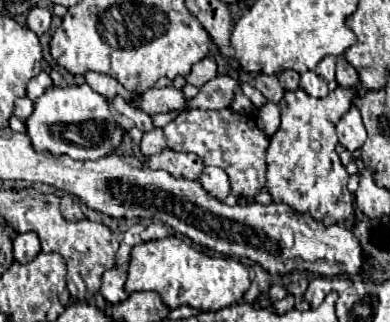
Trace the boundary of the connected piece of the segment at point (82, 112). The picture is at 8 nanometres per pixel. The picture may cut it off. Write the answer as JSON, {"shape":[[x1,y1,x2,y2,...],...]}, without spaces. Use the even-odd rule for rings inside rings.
{"shape":[[70,85,70,87,50,87,42,97,34,99,34,111,24,119,30,143,38,151,64,153,72,159,98,159,120,145,124,129,118,127,110,113,108,101,90,89,90,85]]}

